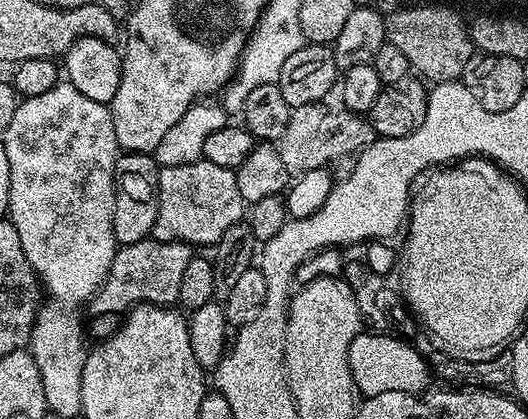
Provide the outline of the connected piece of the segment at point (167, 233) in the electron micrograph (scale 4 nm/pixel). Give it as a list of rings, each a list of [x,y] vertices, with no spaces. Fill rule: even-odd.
[[[203,159],[178,167],[163,167],[160,171],[158,219],[151,236],[157,241],[184,241],[193,247],[212,247],[222,239],[228,227],[241,224],[245,213],[246,202],[239,194],[233,170]]]

